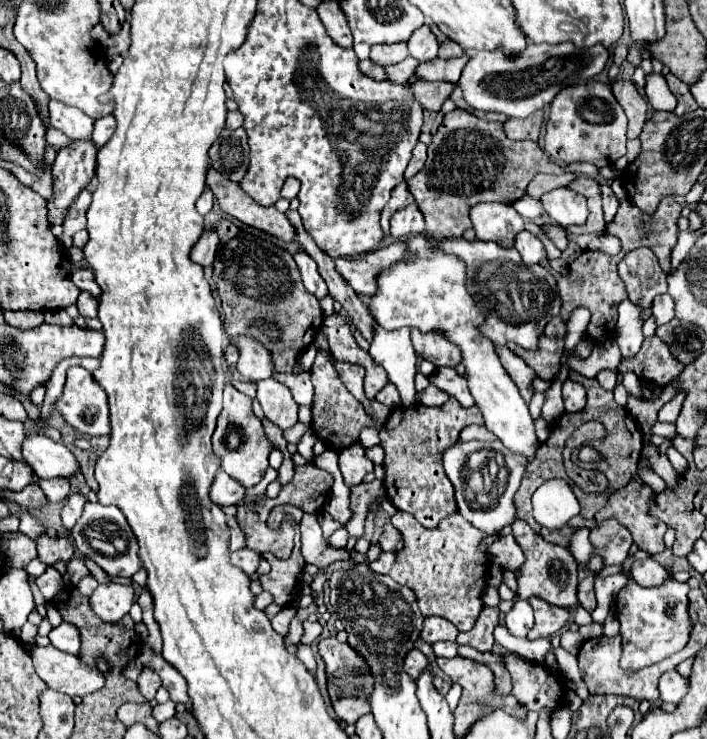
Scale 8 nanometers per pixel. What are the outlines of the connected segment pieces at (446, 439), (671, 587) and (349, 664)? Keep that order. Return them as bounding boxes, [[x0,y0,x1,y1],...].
[[379,397,483,527],[617,575,691,671],[319,637,373,723]]

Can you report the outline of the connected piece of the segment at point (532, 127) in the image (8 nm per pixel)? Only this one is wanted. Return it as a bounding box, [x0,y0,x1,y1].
[505,111,543,141]

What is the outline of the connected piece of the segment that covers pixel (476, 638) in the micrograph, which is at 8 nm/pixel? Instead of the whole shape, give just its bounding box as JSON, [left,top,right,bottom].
[457,607,499,651]

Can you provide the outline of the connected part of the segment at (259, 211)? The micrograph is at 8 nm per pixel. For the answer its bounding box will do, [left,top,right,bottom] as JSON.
[207,169,295,241]

